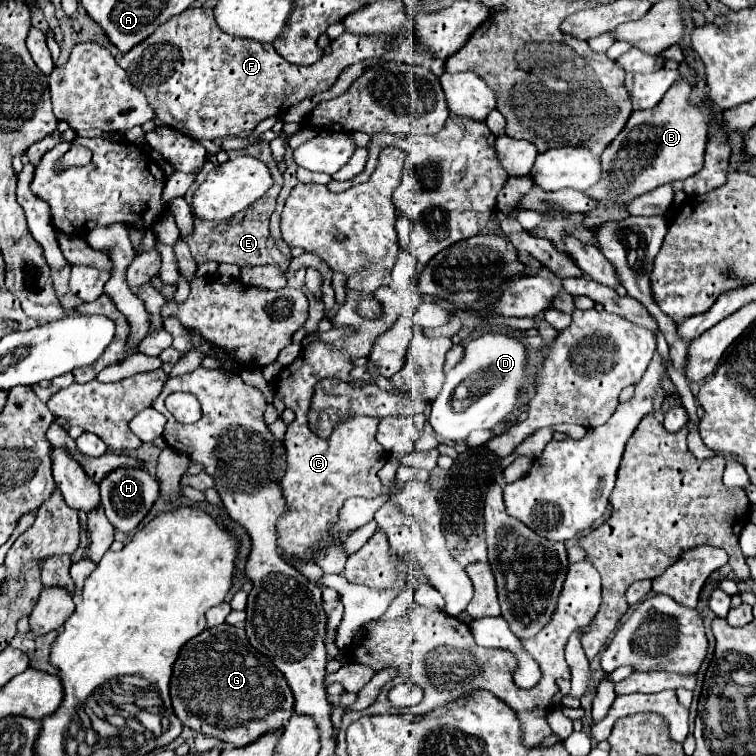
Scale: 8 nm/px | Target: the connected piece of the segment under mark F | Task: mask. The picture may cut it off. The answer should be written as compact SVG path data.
M186 9L184 13L172 17L170 21L162 23L148 39L138 43L134 49L122 55L120 63L124 71L130 77L130 83L140 89L150 107L154 109L154 123L156 125L168 125L176 127L178 131L202 141L202 139L218 139L218 137L230 137L240 135L244 131L252 131L262 119L272 115L284 115L288 107L302 101L308 95L326 91L336 77L342 73L344 67L354 65L362 59L378 57L386 51L382 47L382 39L370 39L370 35L350 35L350 31L344 31L338 39L332 41L330 53L324 53L322 59L318 59L314 65L302 67L286 63L286 59L278 57L278 51L270 43L258 43L254 39L242 39L234 35L226 35L210 9Z

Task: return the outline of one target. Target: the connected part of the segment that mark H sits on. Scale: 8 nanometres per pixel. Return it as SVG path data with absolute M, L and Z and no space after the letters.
M118 467L110 471L102 481L100 481L100 495L102 495L102 505L106 509L108 521L124 533L130 533L132 529L138 527L138 523L144 519L144 515L150 511L158 497L158 481L140 467Z

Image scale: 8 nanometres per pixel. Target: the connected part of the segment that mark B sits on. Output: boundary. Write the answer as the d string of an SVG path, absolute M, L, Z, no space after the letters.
M680 79L678 83L674 83L668 89L662 103L658 103L654 109L634 111L632 117L628 119L626 127L622 129L622 133L600 155L602 179L598 185L590 187L586 191L586 195L600 201L600 205L596 209L604 209L604 217L600 215L600 219L598 219L598 217L592 217L590 213L586 213L586 221L582 225L574 225L566 219L568 213L544 213L550 219L540 223L530 233L550 239L556 245L556 249L560 249L564 253L566 253L566 247L562 243L562 235L572 235L586 245L594 245L596 241L590 235L592 229L606 221L612 221L612 219L624 219L628 215L622 209L624 203L628 203L630 199L634 199L646 191L656 189L664 183L674 183L678 179L684 181L686 177L698 173L704 165L704 151L706 151L706 143L708 143L708 125L710 123L708 123L708 117L702 111L702 107L690 103L690 91L692 91L692 85L686 79Z

